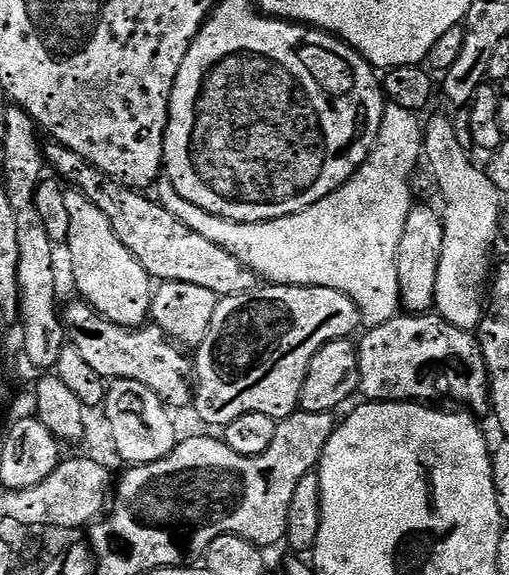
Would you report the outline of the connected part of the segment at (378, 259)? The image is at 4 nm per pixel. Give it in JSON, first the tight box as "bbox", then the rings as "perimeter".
{"bbox":[156,109,423,328],"perimeter":[[[388,109],[382,115],[382,124],[370,158],[360,174],[345,187],[338,188],[333,195],[297,211],[295,215],[285,215],[279,219],[270,219],[267,223],[237,223],[224,217],[216,217],[216,213],[208,213],[208,209],[200,209],[200,205],[192,205],[192,201],[184,201],[180,193],[170,184],[169,179],[159,178],[156,184],[156,201],[176,221],[188,225],[192,233],[200,233],[200,237],[208,237],[212,245],[220,245],[220,249],[228,249],[245,267],[254,270],[255,275],[274,285],[288,287],[327,287],[344,293],[358,306],[361,322],[367,328],[379,327],[399,314],[402,307],[400,297],[400,281],[398,280],[398,250],[404,237],[404,225],[412,210],[410,203],[410,178],[414,175],[414,166],[423,162],[422,132],[423,124],[418,124],[419,116],[413,111]]]}

